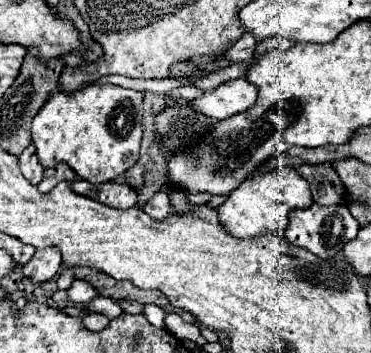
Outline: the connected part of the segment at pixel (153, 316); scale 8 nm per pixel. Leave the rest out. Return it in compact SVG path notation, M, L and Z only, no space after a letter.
M144 305L144 317L154 325L154 327L160 327L160 329L166 329L164 325L164 309L160 309L158 305Z

